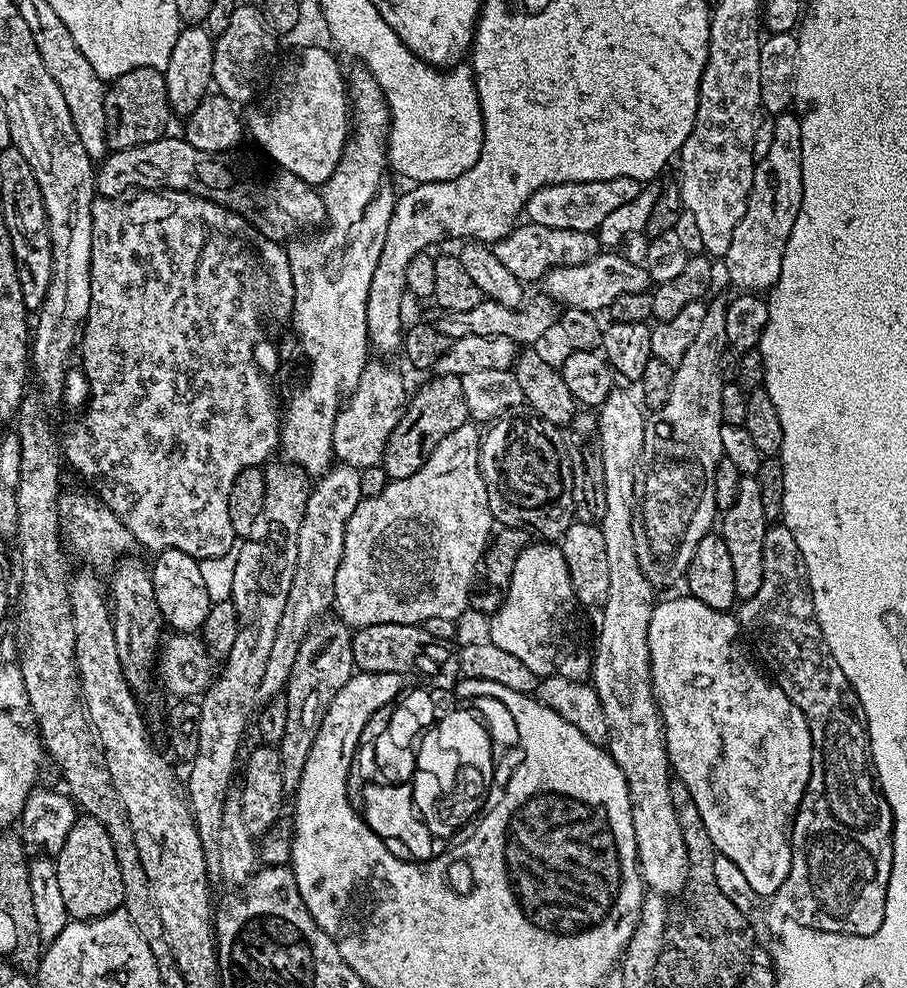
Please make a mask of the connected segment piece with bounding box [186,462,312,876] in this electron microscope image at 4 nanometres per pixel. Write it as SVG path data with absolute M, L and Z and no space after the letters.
M270 462L263 469L266 482L266 495L263 508L258 514L257 521L248 539L242 543L240 555L234 570L234 580L230 589L230 598L239 614L238 638L234 638L234 645L224 658L225 666L220 674L213 679L211 687L207 689L200 700L200 716L198 726L198 752L190 762L188 774L188 788L186 784L186 798L192 815L195 818L198 836L202 841L203 857L209 875L216 876L221 870L220 832L222 830L222 814L228 799L228 788L234 772L240 742L250 726L258 703L262 677L266 672L271 647L274 646L278 625L282 620L282 613L286 608L286 601L290 594L290 585L294 580L294 570L298 560L298 531L301 530L302 518L305 516L306 502L311 492L311 481L307 473L291 462L276 464Z

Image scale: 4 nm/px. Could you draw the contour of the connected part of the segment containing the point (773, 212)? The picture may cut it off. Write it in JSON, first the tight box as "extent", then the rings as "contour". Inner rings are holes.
{"extent":[722,111,802,294],"contour":[[[795,111],[780,113],[773,119],[774,142],[771,149],[756,164],[746,214],[730,238],[730,250],[722,257],[722,264],[732,279],[736,290],[748,294],[767,293],[782,274],[782,254],[786,254],[786,242],[790,230],[794,230],[794,218],[802,206],[802,126]]]}

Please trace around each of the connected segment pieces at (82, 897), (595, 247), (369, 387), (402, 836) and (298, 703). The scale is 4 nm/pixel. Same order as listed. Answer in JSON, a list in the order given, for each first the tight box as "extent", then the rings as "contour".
[{"extent":[54,818,124,920],"contour":[[[91,818],[77,819],[76,825],[66,837],[62,850],[54,856],[57,866],[59,889],[62,890],[63,901],[69,917],[73,920],[97,920],[117,911],[124,902],[122,886],[122,870],[118,870],[118,858],[114,854],[114,842],[110,842],[110,834],[106,834],[106,826]]]},{"extent":[494,222,602,282],"contour":[[[531,222],[522,224],[513,227],[506,238],[496,241],[494,245],[498,262],[502,262],[502,266],[506,266],[506,270],[510,270],[510,274],[514,274],[514,278],[521,282],[543,281],[551,268],[585,264],[599,256],[602,251],[600,237],[596,232],[554,230],[550,226],[538,226]]]},{"extent":[331,362,406,470],"contour":[[[375,362],[367,365],[360,375],[358,386],[343,401],[338,418],[334,422],[334,435],[331,439],[333,455],[348,467],[357,470],[369,468],[383,461],[386,442],[398,426],[406,407],[404,380],[396,372],[387,372]]]},{"extent":[361,768,440,868],"contour":[[[367,768],[362,770],[361,774],[366,774],[366,812],[364,812],[364,820],[378,832],[382,832],[386,836],[384,844],[388,844],[392,850],[396,850],[396,858],[405,864],[408,868],[415,868],[416,864],[420,864],[423,868],[432,866],[432,854],[438,848],[440,838],[434,838],[430,828],[426,826],[424,814],[421,808],[415,808],[410,804],[410,794],[408,788],[390,788],[385,786],[381,773],[379,771]]]},{"extent":[278,621,355,795],"contour":[[[341,621],[326,628],[313,627],[302,646],[299,647],[297,661],[291,667],[290,678],[284,691],[287,702],[286,727],[278,745],[280,773],[282,774],[285,795],[293,795],[301,781],[306,758],[309,757],[314,739],[318,736],[322,718],[330,702],[337,696],[338,690],[355,675],[355,660],[352,654],[351,629]]]}]

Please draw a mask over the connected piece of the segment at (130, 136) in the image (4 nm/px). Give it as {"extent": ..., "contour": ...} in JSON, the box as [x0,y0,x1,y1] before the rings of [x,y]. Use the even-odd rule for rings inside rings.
{"extent":[104,68,169,149],"contour":[[[139,68],[122,74],[104,93],[104,136],[109,149],[133,148],[154,142],[169,131],[166,82],[159,68]]]}

